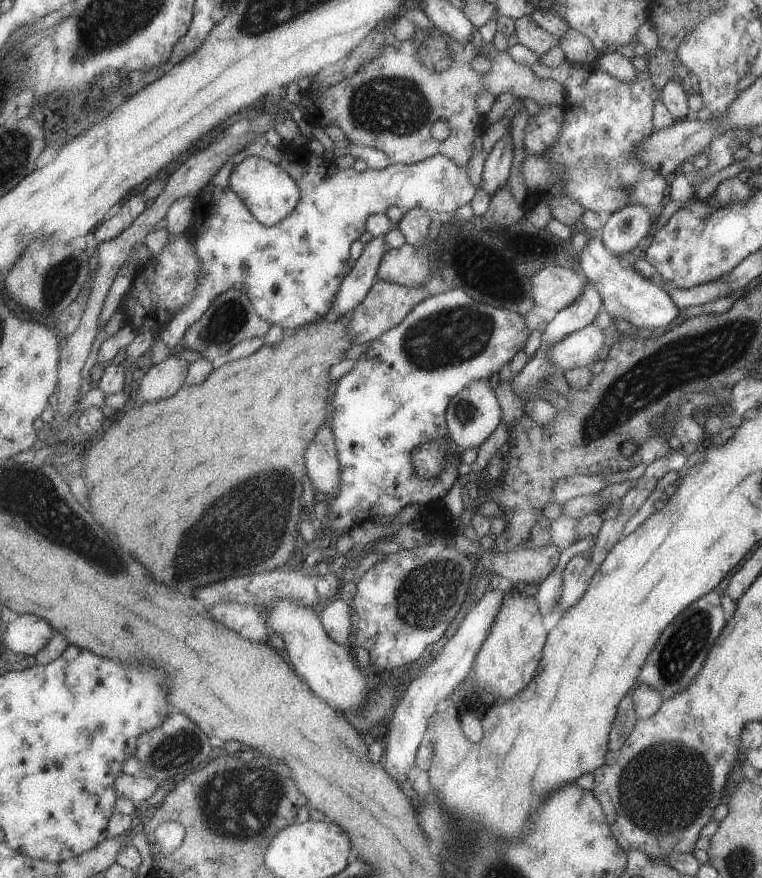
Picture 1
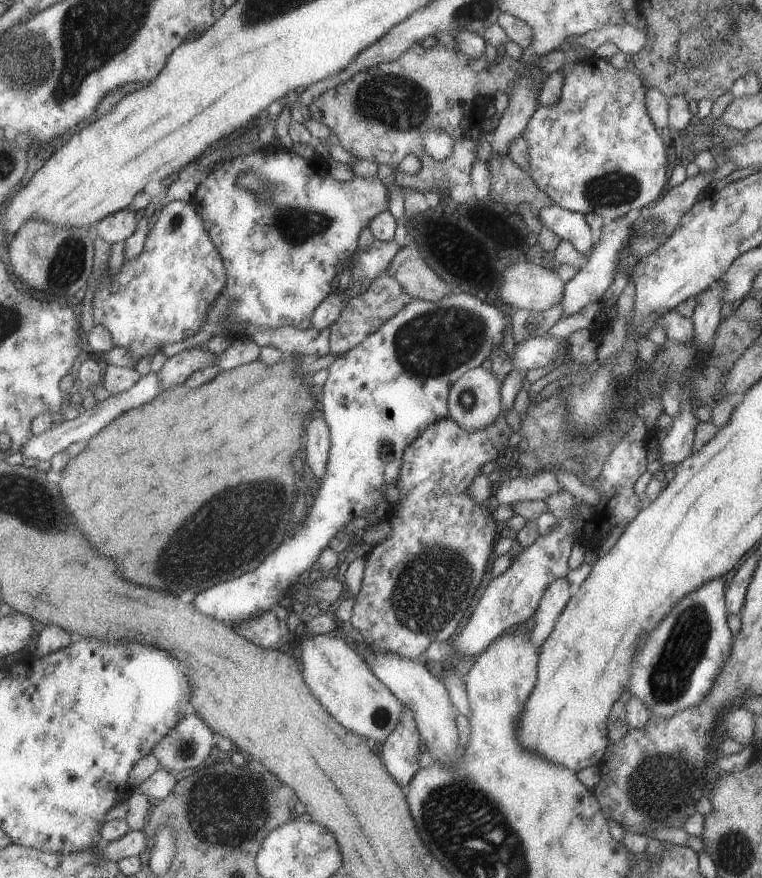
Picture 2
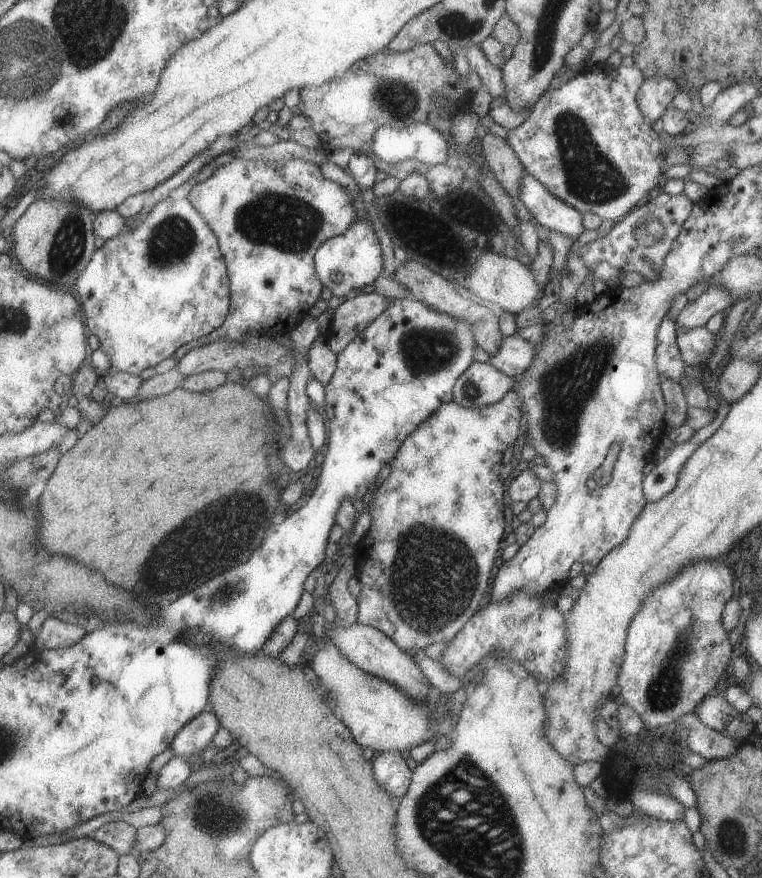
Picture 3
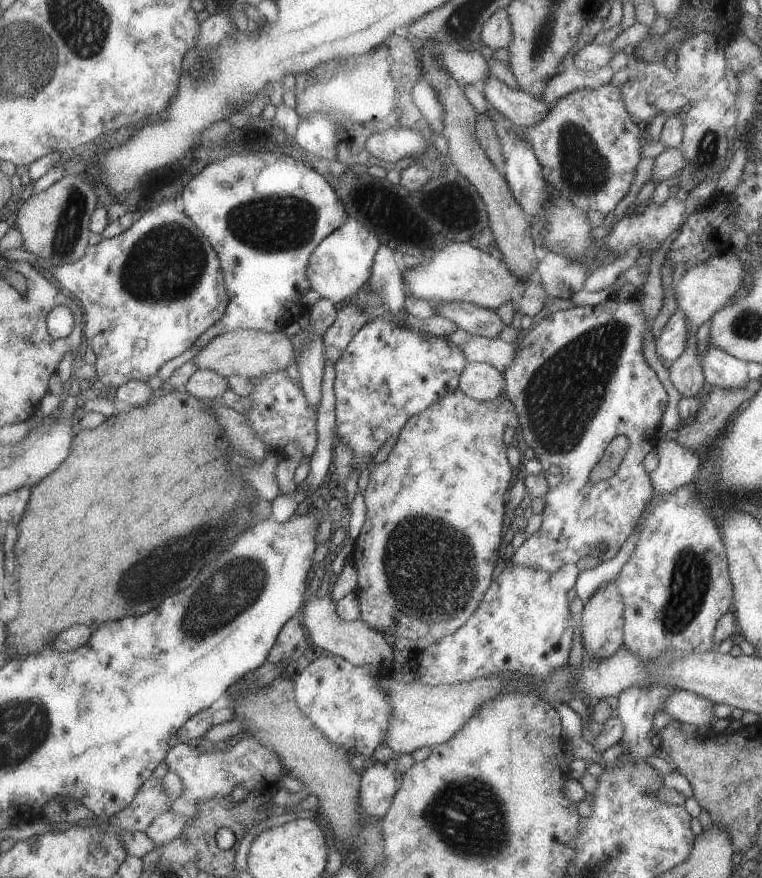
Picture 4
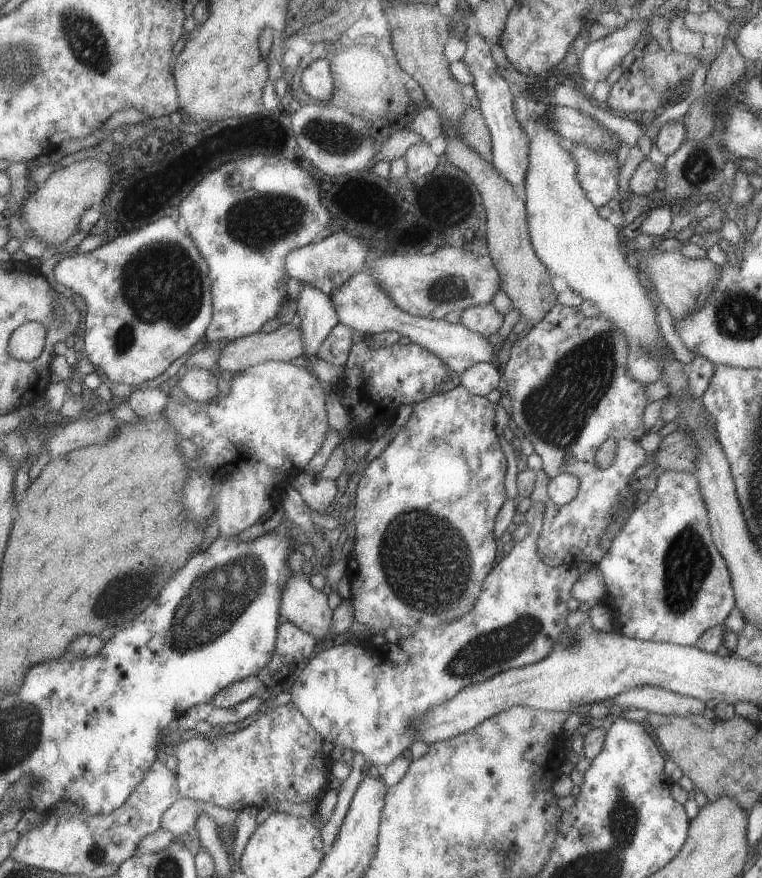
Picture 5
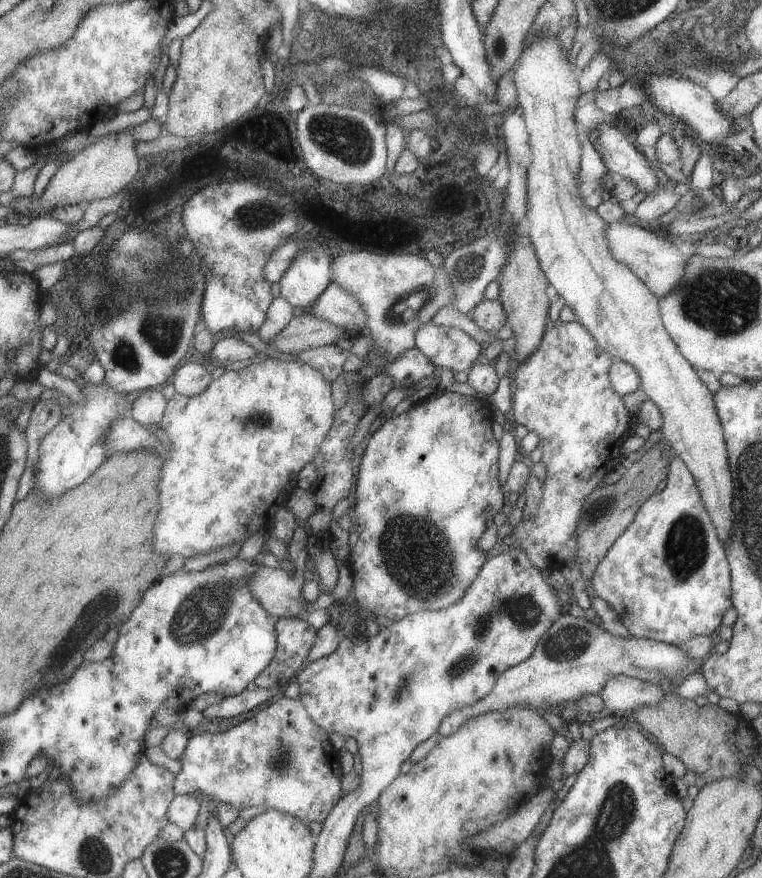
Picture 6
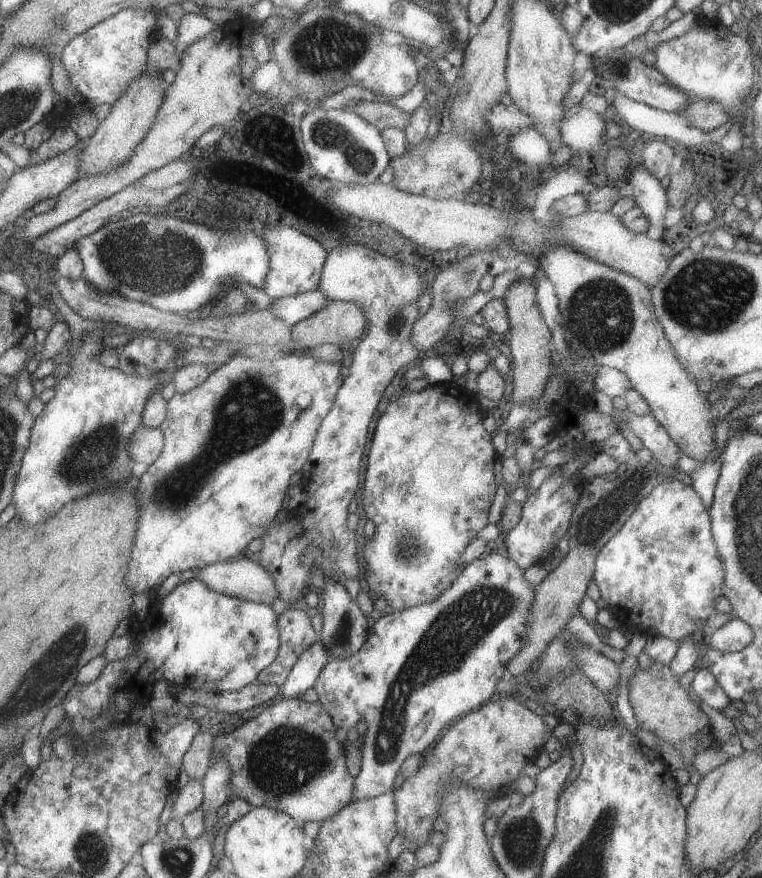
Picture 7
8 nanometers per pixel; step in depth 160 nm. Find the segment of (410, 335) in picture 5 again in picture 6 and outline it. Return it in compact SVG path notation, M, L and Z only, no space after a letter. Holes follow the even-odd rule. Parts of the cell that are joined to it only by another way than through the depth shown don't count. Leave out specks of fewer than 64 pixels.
M330 281L307 312L343 329L359 330L366 324L366 312L359 301L337 283ZM427 321L414 330L414 346L424 352L438 368L451 372L469 370L481 354L479 343L456 327Z

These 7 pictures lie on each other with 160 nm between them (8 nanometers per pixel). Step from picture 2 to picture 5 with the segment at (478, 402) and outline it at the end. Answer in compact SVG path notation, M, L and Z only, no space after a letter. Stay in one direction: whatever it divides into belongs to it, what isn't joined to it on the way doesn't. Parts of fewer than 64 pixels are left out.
M477 363L469 366L461 376L455 378L470 394L485 397L494 389L502 387L502 378L497 365Z

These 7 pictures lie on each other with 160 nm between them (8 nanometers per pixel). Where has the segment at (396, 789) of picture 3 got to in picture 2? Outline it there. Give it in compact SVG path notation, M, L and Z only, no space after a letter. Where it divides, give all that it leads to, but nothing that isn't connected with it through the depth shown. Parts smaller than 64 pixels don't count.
M403 706L401 718L395 730L382 743L380 754L380 760L387 774L403 789L419 769L417 764L420 754L419 739L413 714L407 706Z

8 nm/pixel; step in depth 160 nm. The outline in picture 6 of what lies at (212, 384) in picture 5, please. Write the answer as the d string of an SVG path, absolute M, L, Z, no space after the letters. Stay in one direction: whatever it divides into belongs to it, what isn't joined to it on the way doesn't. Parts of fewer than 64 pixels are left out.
M195 356L187 360L185 364L178 365L172 376L171 382L174 386L174 392L188 397L203 392L212 381L206 363Z

